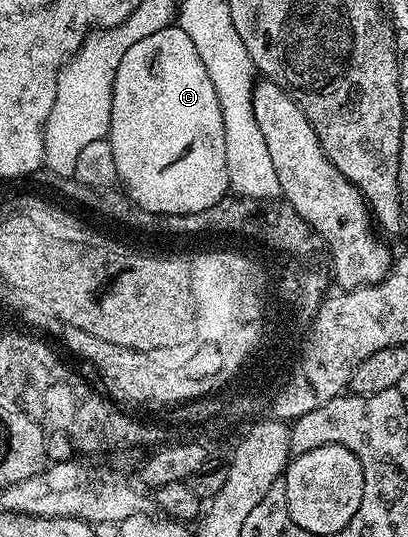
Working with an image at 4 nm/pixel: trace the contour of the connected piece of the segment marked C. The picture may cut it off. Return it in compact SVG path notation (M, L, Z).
M171 24L165 26L160 32L152 32L152 36L144 36L144 40L132 44L124 60L120 60L120 68L116 68L116 80L112 92L112 120L110 121L109 140L112 144L112 156L118 158L118 171L120 180L126 182L130 194L142 202L142 206L150 206L150 210L202 210L202 206L210 206L214 198L222 194L222 186L226 186L226 166L222 166L222 153L224 152L224 116L220 116L220 100L216 100L216 88L212 88L212 80L208 76L208 68L204 68L204 60L196 52L196 44L188 32L184 32Z

